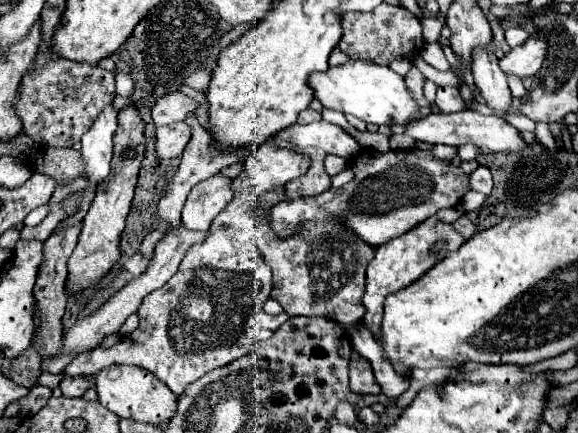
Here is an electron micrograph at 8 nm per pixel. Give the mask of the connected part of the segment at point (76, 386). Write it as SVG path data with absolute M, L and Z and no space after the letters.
M66 376L66 378L60 382L62 396L66 396L66 398L84 396L84 392L86 392L90 386L92 386L92 382L90 382L88 376Z

